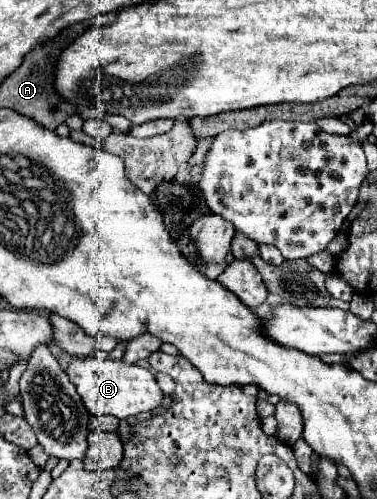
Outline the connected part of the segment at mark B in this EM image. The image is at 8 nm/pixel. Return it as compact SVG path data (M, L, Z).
M75 357L69 363L67 375L77 387L83 403L93 415L115 415L125 419L129 415L151 413L163 405L163 391L157 385L153 373L141 365L129 365L123 361L111 361L107 357Z

